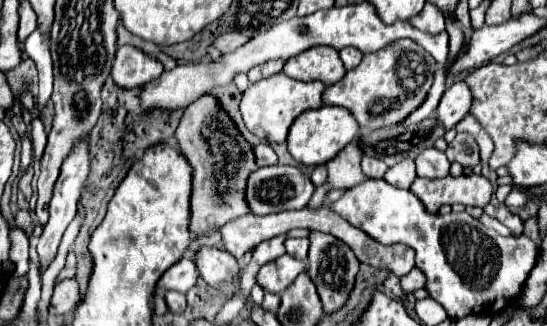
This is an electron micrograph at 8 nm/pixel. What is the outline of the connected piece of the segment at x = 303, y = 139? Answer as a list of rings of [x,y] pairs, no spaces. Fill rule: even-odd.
[[[323,105],[321,109],[301,113],[295,123],[289,129],[287,145],[289,153],[293,155],[295,161],[303,165],[321,165],[331,161],[347,143],[351,143],[359,135],[359,125],[351,113],[343,107],[327,107]]]

